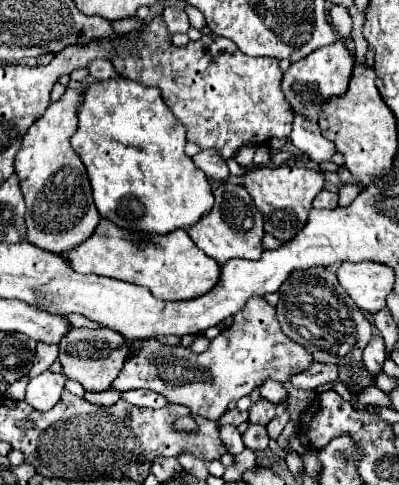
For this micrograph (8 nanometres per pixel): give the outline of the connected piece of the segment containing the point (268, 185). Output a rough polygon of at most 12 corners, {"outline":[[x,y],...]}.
{"outline":[[261,167],[243,187],[265,231],[291,241],[307,223],[321,171]]}

